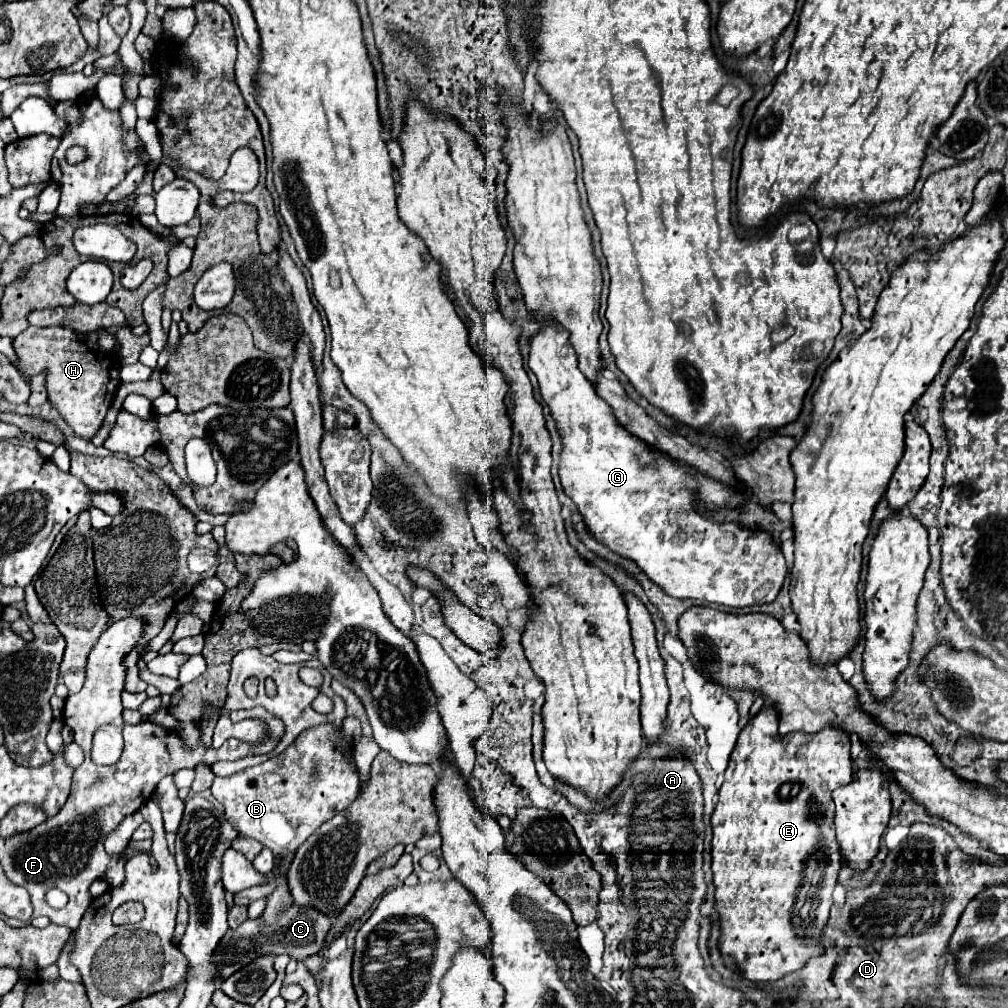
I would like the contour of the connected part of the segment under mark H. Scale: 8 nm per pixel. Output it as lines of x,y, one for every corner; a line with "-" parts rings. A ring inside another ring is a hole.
61,325
27,327
13,339
13,349
17,355
15,367
25,375
45,373
49,403
63,415
73,431
85,439
91,439
93,433
101,427
111,407
111,399
121,385
119,355
99,347
97,339
99,331
77,333

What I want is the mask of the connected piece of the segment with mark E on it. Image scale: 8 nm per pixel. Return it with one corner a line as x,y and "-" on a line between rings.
767,703
755,717
751,717
749,723
739,733
737,745
725,769
723,785
719,789
719,801
711,817
711,825
713,825
713,867
711,869
713,869
715,899
717,899
715,909
721,919
721,941
719,941
721,955
727,967
737,965
743,971
743,975
755,983
781,979
801,969
807,959
823,953
823,947
819,945
819,937
829,919
829,909
833,905
831,893
837,883
837,873
841,869
841,847
837,845
837,839
833,833
835,805
831,801
831,793
833,789
843,787
853,779
849,749
851,749
851,739
849,739
849,733
845,733
843,729
821,729
819,733
789,733
789,737
781,737
777,731
777,709
773,709
773,703

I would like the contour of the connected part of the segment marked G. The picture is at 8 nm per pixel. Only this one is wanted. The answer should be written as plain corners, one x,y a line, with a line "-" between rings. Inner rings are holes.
537,321
541,325
541,331
539,335
533,337
531,341
531,355
529,355
529,369
535,373
537,381
539,381
539,393
543,397
543,401
547,403
549,411
551,411
551,417
555,421
555,427
561,435
561,459
559,459
559,479
561,479
561,485
563,485
563,491
573,499
577,511
583,515
583,521
587,525
587,531
599,541
603,543
605,547
609,547
613,553
637,563
637,567
649,577
649,581
653,581
657,587
661,587
661,591
665,591
669,597
677,597
677,599
701,599
701,601
709,601
709,603
719,603
719,605
727,605
727,607
749,607
749,605
761,605
761,603
771,603
783,581
785,581
785,575
787,575
787,565
785,565
785,557
783,553
779,551
779,547
773,543
773,537
767,533
767,531
751,531
749,527
737,523
737,521
715,521
713,517
697,511
695,507
695,501
701,499
705,503
705,509
707,513
713,513
715,509
733,509
733,507
739,507
745,499
741,497
741,493
733,487
727,487
725,483
709,477
709,475
703,475
699,473
699,469
693,469
691,465
685,465
685,463
677,463
675,459
669,459
669,457
663,457
661,453
645,447
635,435
631,435
623,425
619,425
617,417
613,415
611,407
597,395
595,387
585,379
585,375
579,371
577,367
577,353
575,349
571,347
571,343
567,341
569,333
565,329
561,329
557,323
547,323
547,321

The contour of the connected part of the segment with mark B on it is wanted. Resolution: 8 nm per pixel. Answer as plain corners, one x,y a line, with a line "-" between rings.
319,725
315,729
309,729
297,737
297,741
281,755
267,759
265,763
257,767
243,769
231,777
215,777
211,785
213,797
223,805
227,821
245,837
253,837
265,847
273,851
277,859
291,861
293,853
307,841
309,833
313,833
323,821
331,819
335,813
347,809
357,799
357,787
359,779
357,773
353,773
353,765
333,747
335,729
329,725

